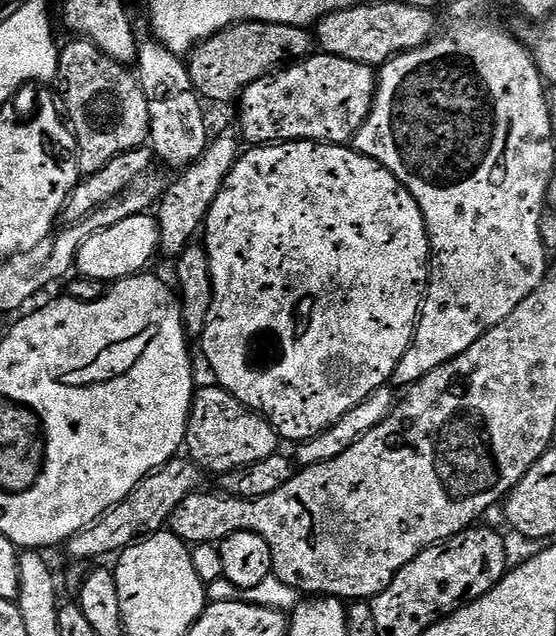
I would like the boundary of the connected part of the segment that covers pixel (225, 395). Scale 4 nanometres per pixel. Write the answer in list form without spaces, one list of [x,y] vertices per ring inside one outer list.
[[[218,384],[211,385],[201,385],[193,394],[188,431],[184,437],[187,457],[201,471],[213,470],[216,476],[227,474],[229,470],[258,464],[258,460],[266,460],[266,456],[281,449],[282,439],[264,415],[256,414],[239,402],[229,390]]]

